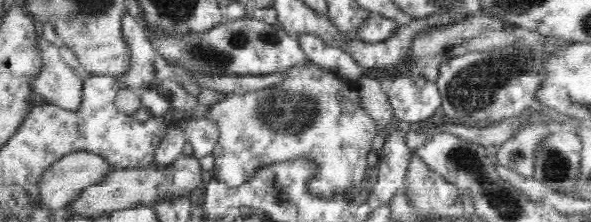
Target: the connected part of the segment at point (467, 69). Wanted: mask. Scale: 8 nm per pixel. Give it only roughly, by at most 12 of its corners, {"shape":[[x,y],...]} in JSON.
{"shape":[[524,37],[452,56],[446,117],[495,124],[539,103],[544,61],[570,39]]}

